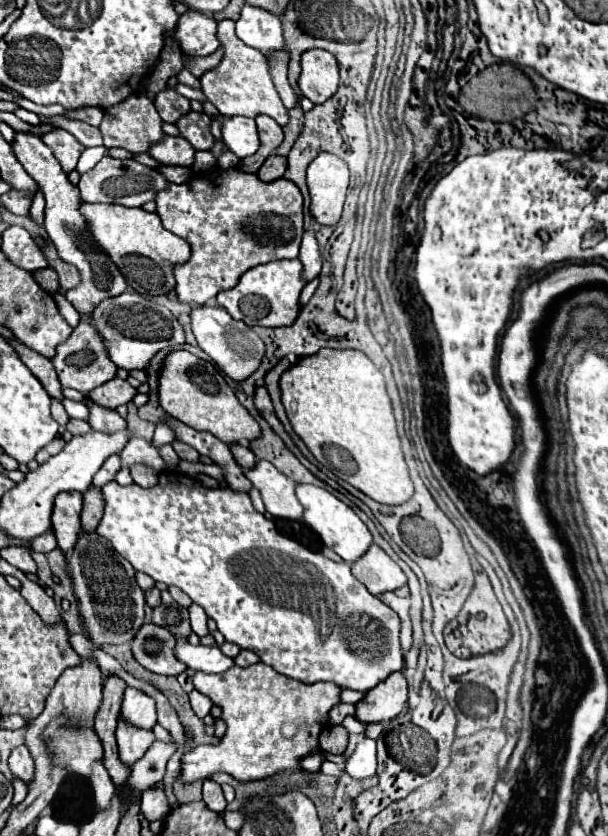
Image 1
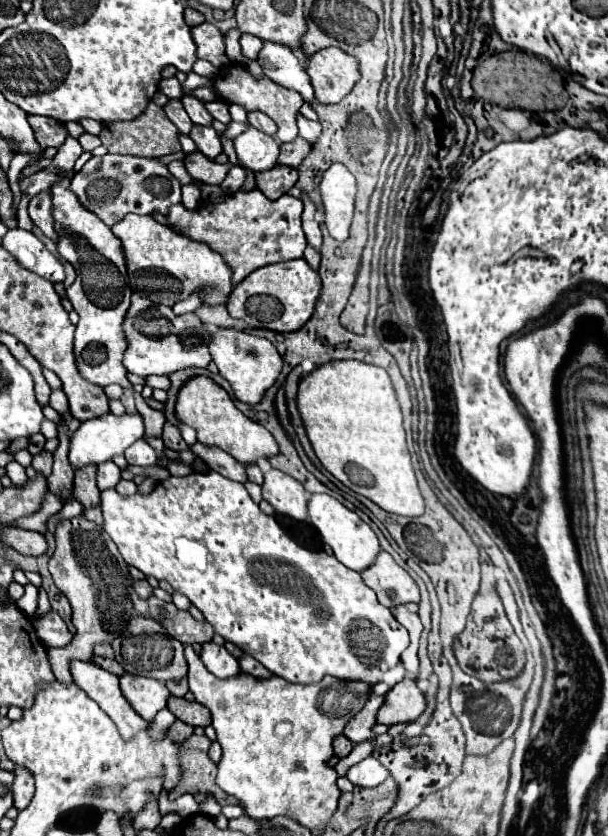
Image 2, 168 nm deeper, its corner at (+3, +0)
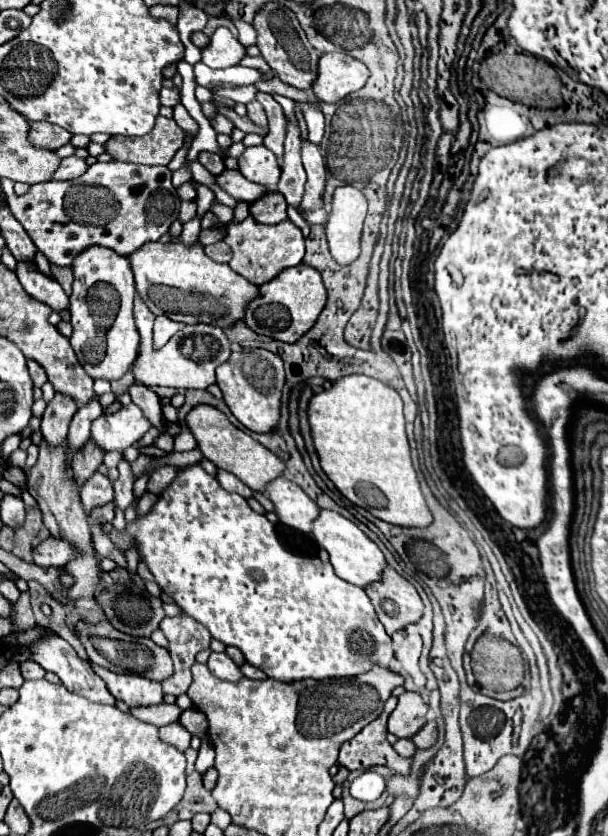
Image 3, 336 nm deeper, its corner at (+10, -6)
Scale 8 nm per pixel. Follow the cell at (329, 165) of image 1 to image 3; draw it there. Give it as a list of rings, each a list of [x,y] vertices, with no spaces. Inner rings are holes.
[[[352,185],[336,187],[332,211],[326,221],[326,237],[332,257],[340,265],[352,263],[360,255],[360,233],[366,217],[366,199]]]

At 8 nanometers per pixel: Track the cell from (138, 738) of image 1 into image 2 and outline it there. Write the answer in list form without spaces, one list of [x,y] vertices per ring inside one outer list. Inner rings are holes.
[[[71,661],[71,675],[75,683],[113,719],[123,737],[133,737],[149,723],[135,713],[119,689],[119,677],[87,661]]]

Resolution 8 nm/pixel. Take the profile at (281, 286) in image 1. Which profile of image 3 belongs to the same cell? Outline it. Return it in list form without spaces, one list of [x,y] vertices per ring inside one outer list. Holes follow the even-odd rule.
[[[304,263],[284,269],[272,283],[258,287],[258,297],[246,305],[244,323],[258,335],[266,335],[284,343],[296,343],[318,319],[326,303],[326,289],[320,273]]]

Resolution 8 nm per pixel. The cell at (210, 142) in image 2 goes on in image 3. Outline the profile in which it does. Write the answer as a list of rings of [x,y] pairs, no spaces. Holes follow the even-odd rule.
[[[202,151],[200,155],[198,155],[198,161],[212,173],[212,175],[218,175],[218,173],[222,173],[224,171],[224,159],[220,157],[220,155],[216,155],[216,153],[210,153],[210,151]]]

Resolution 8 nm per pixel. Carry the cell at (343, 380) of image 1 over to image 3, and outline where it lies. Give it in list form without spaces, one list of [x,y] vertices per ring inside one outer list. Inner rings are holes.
[[[346,375],[308,403],[308,423],[320,465],[336,489],[374,517],[400,527],[426,527],[432,515],[410,459],[400,395],[378,379]]]

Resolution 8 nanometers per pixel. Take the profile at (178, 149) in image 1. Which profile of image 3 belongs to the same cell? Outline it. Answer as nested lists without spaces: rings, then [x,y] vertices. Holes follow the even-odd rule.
[[[224,169],[220,175],[214,177],[216,183],[234,199],[238,201],[256,201],[260,195],[264,195],[268,189],[264,185],[252,183],[248,181],[244,175],[240,175],[240,171],[236,169]]]

